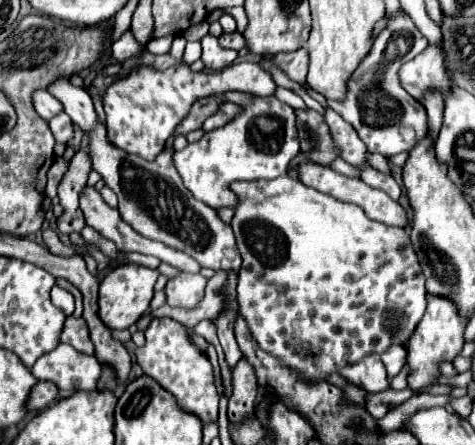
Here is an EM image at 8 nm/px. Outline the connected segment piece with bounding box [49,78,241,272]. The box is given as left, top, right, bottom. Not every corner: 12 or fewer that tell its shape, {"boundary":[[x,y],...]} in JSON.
{"boundary":[[49,86],[137,234],[239,272],[231,226],[189,194],[173,150],[117,150],[87,90]]}

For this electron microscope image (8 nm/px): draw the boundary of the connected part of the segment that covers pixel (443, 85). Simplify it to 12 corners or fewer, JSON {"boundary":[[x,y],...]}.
{"boundary":[[429,44],[401,66],[401,86],[415,100],[447,94],[443,50]]}

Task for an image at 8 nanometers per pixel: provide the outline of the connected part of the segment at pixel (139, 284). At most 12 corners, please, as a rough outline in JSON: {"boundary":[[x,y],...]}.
{"boundary":[[123,264],[99,284],[99,318],[109,330],[135,324],[159,272]]}

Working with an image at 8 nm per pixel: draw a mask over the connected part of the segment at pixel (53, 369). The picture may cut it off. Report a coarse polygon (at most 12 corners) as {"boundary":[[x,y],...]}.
{"boundary":[[59,344],[33,364],[37,380],[59,390],[95,390],[93,354]]}

